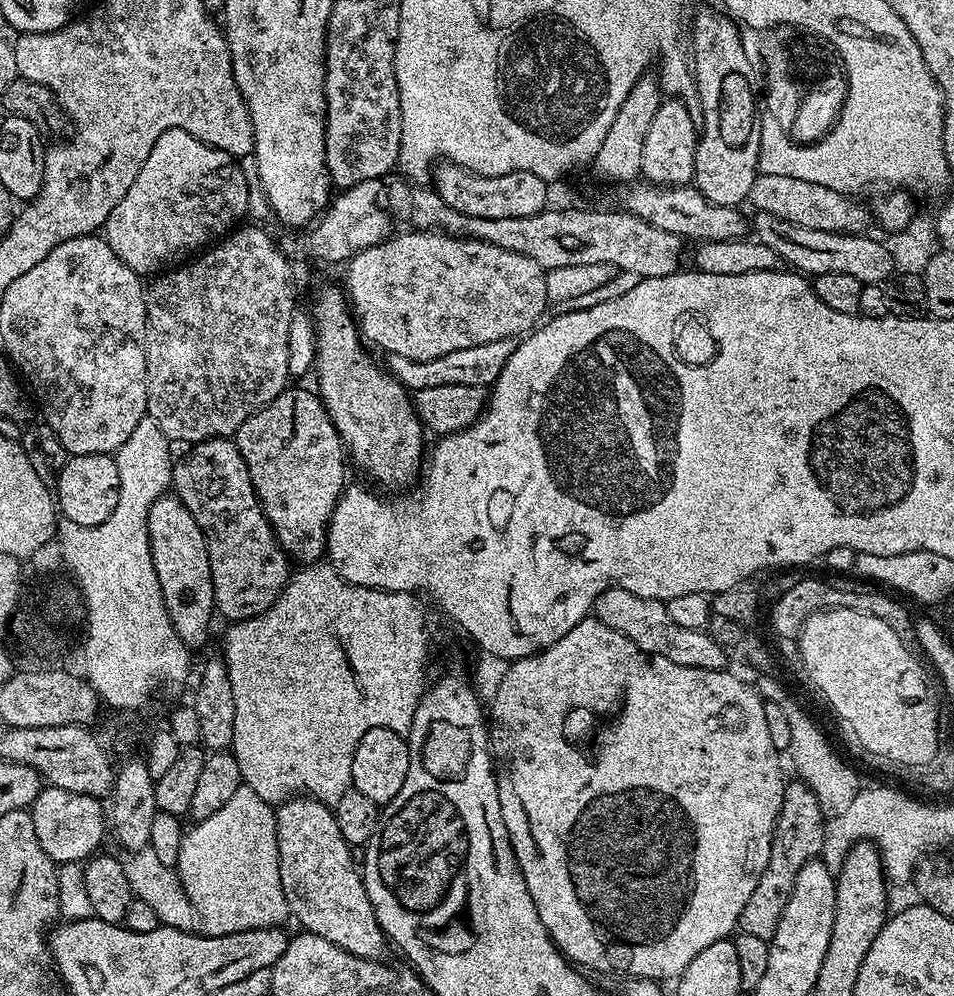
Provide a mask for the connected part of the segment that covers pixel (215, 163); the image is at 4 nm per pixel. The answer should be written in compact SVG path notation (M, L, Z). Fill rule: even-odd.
M167 128L158 142L154 142L154 150L150 150L146 162L142 162L142 170L138 170L138 178L134 178L130 190L122 194L122 202L118 202L114 210L110 210L110 218L103 226L102 236L124 265L134 270L137 276L148 278L161 271L160 263L163 260L180 262L191 257L197 250L219 241L225 233L235 229L243 221L240 219L247 216L246 178L237 157L231 156L226 150L203 144L186 130Z

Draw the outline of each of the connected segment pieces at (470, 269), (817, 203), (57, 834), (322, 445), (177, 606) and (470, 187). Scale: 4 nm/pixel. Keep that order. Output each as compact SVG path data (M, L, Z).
M397 231L382 243L352 257L347 261L347 268L343 287L363 339L369 345L385 348L385 353L402 358L442 358L450 350L523 337L545 319L544 308L549 307L546 270L534 258L490 242L447 236L445 232Z
M760 174L752 187L750 204L756 212L774 214L774 218L794 222L794 226L799 228L859 236L869 231L870 212L856 200L859 199L838 190L829 190L826 186L818 186L818 182L802 182L802 178L786 178L782 174Z
M51 786L41 787L30 805L34 834L38 834L42 850L46 850L55 864L80 864L99 849L96 847L104 838L104 828L106 832L106 808L100 804L103 803L95 796L74 794Z
M295 386L285 388L266 407L250 414L250 418L246 418L242 426L238 426L234 439L248 467L259 511L272 528L277 544L293 561L319 561L328 547L328 523L332 521L340 493L346 487L346 449L319 395L315 391L307 392L306 389Z
M175 494L158 497L150 510L148 533L154 558L154 574L158 574L162 602L170 622L180 641L190 650L196 650L206 638L206 624L214 617L215 596L203 525L188 508L191 507Z
M440 162L435 165L434 180L435 176L434 187L442 202L446 202L446 206L454 206L454 210L462 214L470 214L470 218L526 218L549 207L549 181L526 170L518 170L514 174L483 176L468 171L461 164Z

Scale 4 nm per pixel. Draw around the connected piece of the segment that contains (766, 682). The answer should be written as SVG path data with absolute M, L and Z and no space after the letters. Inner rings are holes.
M761 675L755 681L754 687L765 700L772 700L782 710L786 710L786 718L790 721L790 757L796 763L795 775L810 786L810 790L818 798L820 809L824 811L825 817L831 818L843 814L849 809L850 802L854 801L856 795L862 789L862 783L856 772L832 749L830 741L824 737L824 732L800 709L800 704L776 681L775 675Z

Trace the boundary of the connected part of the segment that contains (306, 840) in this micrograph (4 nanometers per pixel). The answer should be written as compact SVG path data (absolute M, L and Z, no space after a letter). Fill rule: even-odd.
M289 798L275 809L275 813L280 855L278 870L282 878L282 894L286 894L291 919L296 919L303 931L318 934L318 938L326 938L326 942L358 958L383 961L387 957L384 955L388 952L390 941L380 929L378 918L374 914L374 906L370 906L370 894L366 894L357 857L356 860L352 857L353 845L348 844L346 838L342 838L342 830L338 830L335 811L321 800Z

